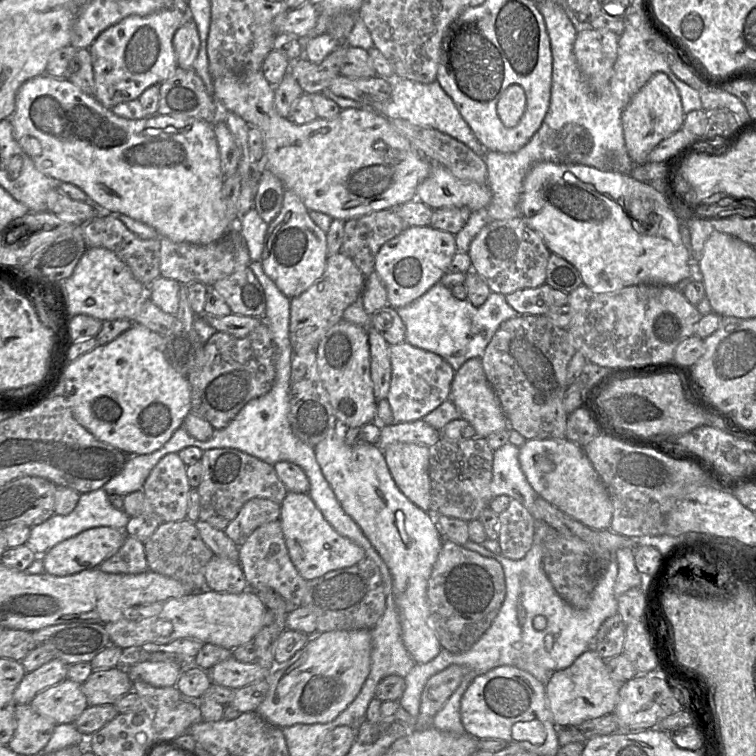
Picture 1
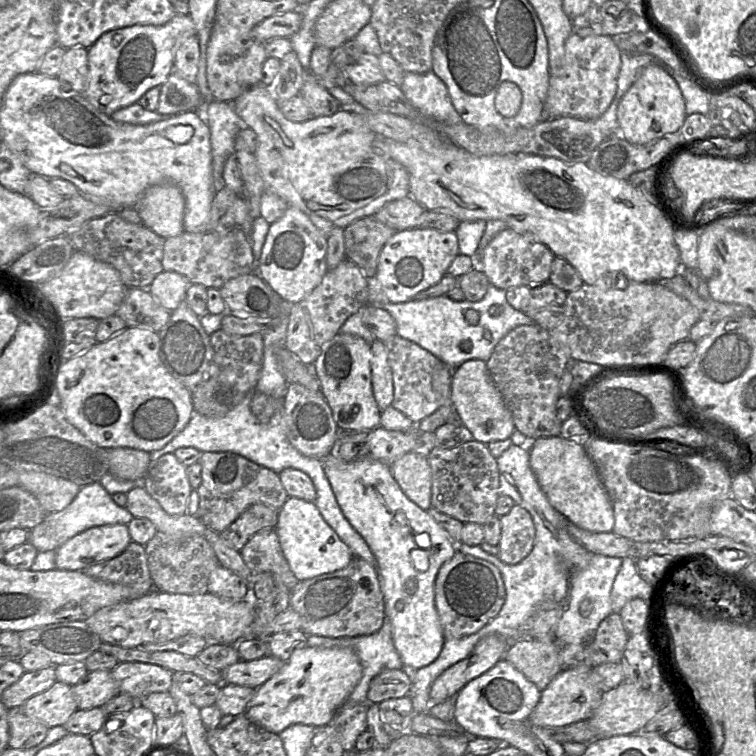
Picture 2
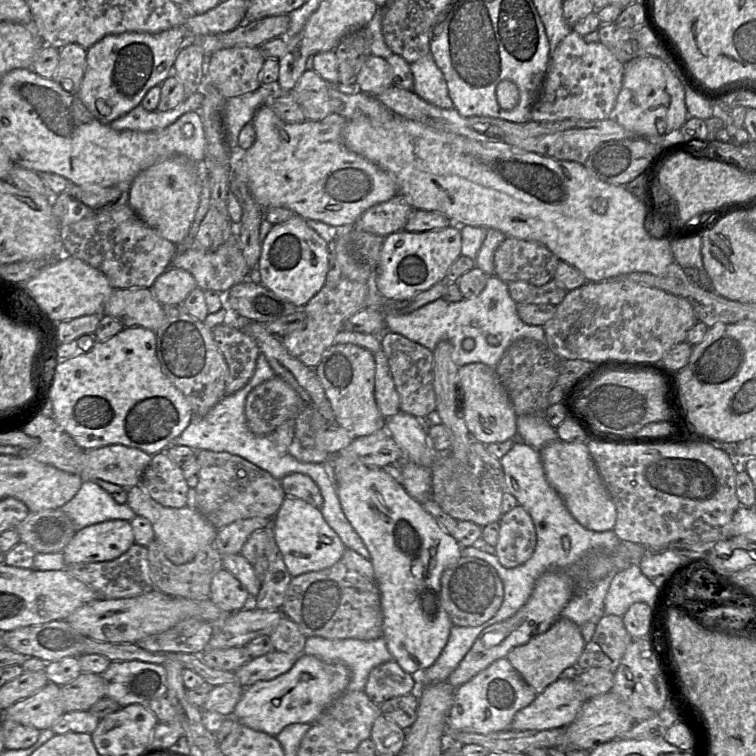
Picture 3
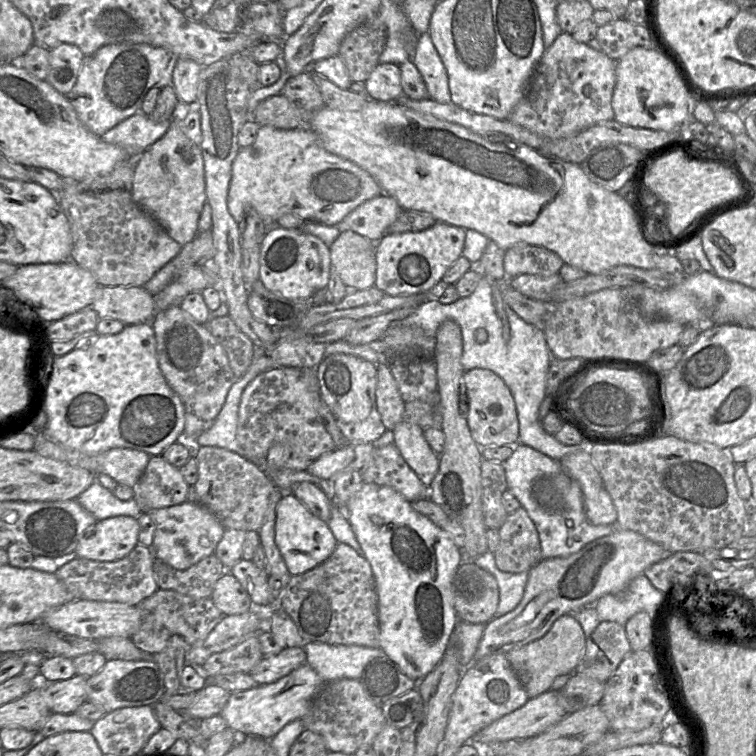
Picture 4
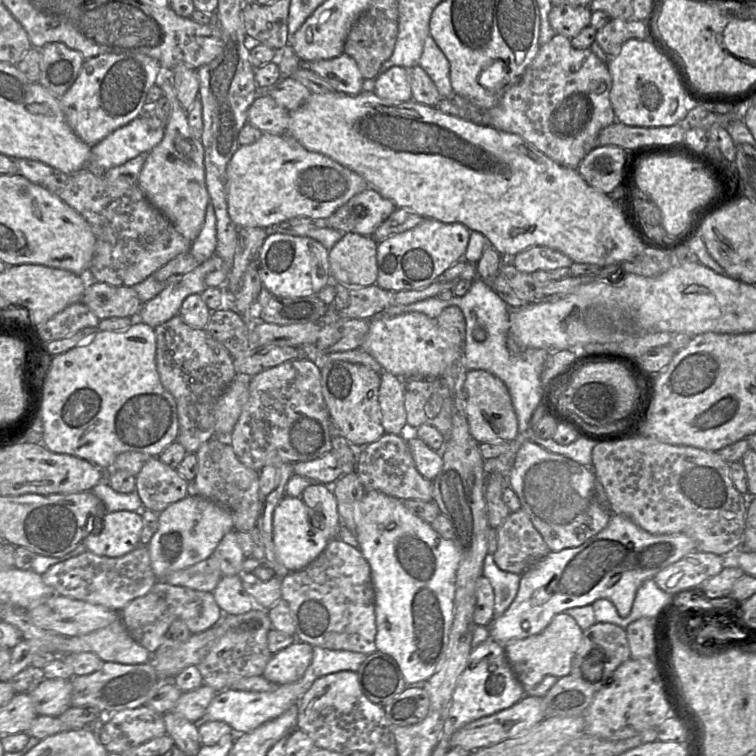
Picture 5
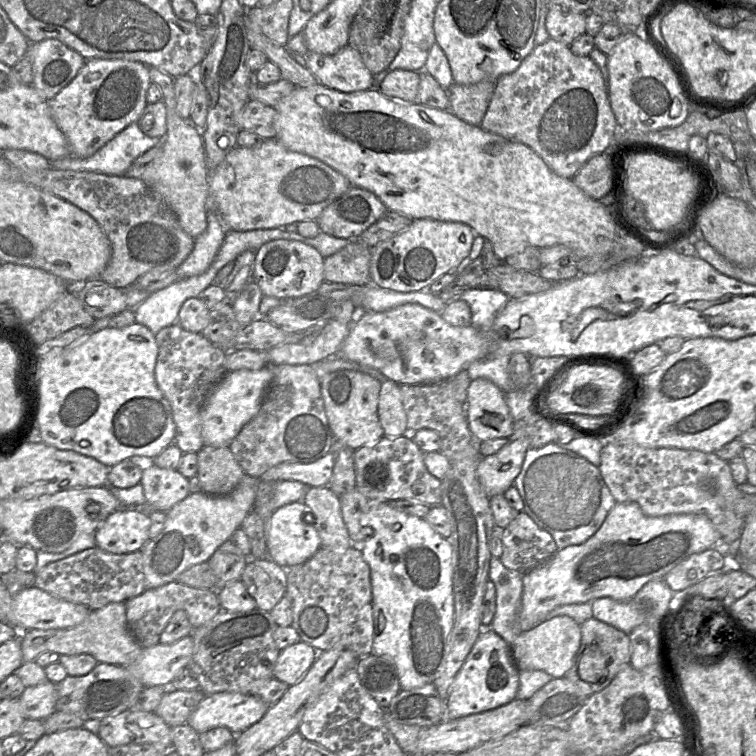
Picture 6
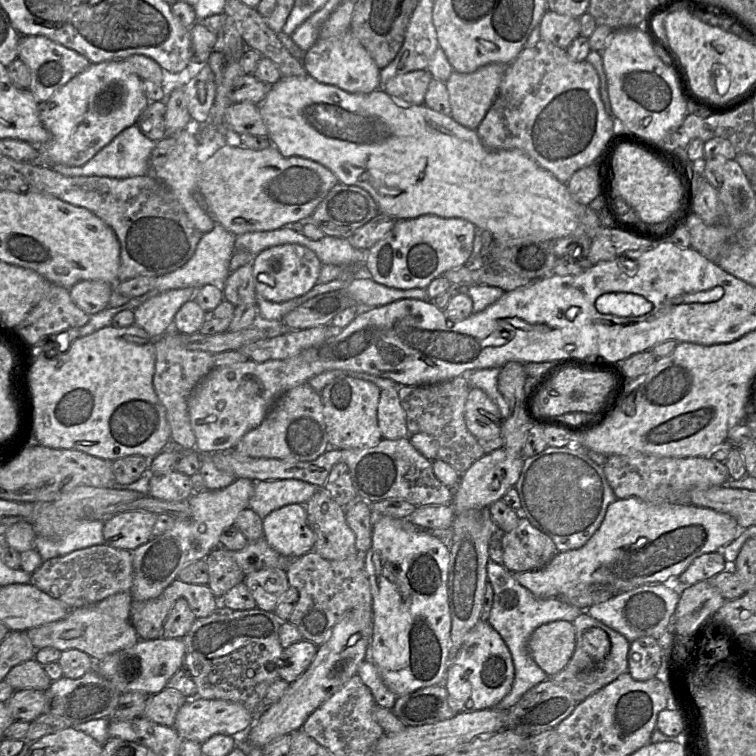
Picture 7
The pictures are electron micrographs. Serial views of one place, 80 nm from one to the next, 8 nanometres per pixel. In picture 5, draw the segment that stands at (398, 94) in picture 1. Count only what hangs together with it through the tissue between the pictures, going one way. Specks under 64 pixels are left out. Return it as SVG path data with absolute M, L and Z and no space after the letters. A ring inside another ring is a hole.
M431 35L424 42L419 66L433 80L442 98L453 97L449 61Z

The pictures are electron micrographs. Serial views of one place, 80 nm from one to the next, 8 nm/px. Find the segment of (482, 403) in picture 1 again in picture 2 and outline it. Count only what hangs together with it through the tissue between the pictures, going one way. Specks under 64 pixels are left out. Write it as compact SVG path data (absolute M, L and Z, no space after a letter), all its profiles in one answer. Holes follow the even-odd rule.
M471 359L464 362L452 372L452 402L460 422L469 430L473 439L488 444L493 441L510 438L515 430L511 411L507 407L503 396L493 382L487 369L486 362L480 359Z

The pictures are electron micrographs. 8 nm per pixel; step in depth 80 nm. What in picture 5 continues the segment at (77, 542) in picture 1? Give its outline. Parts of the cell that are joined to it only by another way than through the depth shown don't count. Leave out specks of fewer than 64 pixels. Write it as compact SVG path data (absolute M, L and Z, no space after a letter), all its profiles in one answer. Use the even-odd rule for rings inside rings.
M107 512L102 520L101 532L90 533L82 543L86 551L98 556L121 557L141 544L142 529L143 519L140 512Z

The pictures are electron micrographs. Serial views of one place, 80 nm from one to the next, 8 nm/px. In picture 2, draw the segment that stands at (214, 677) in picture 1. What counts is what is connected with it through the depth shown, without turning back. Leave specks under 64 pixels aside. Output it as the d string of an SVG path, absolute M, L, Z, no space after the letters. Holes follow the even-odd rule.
M270 654L251 660L242 661L228 666L221 671L223 683L257 689L283 666L284 662Z

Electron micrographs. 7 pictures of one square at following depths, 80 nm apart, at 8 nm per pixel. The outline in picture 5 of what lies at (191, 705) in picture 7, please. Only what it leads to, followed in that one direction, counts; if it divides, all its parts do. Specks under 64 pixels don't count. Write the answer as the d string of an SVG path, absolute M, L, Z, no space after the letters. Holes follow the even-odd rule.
M308 667L301 679L293 683L279 685L271 692L251 692L231 689L217 692L207 707L204 720L225 722L237 735L251 732L262 724L279 717L291 706L297 704L315 680L316 678L311 675L310 667Z

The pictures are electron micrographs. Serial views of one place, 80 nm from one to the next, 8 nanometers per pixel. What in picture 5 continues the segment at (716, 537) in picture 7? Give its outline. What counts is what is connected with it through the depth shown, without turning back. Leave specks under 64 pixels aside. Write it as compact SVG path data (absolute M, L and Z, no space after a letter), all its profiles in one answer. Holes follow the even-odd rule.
M612 514L607 526L581 546L550 552L538 563L521 574L518 593L509 608L488 626L489 637L504 645L510 640L523 639L542 632L559 613L575 607L592 605L598 599L608 599L622 617L631 612L636 592L641 584L652 579L685 555L697 551L694 539L683 533L654 535L624 515Z

